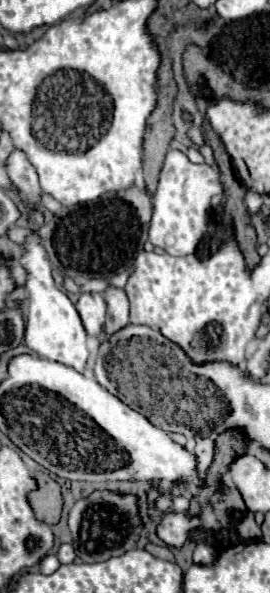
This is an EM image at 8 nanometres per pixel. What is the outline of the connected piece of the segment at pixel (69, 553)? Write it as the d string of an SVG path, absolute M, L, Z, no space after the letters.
M65 543L59 546L57 558L61 564L73 563L76 558L76 550L72 544Z

